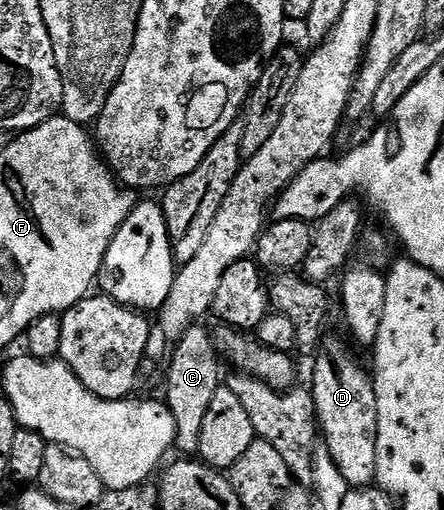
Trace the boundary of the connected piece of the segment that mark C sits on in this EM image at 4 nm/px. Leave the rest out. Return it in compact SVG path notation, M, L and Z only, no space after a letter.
M202 323L195 324L189 330L185 330L183 337L174 344L170 353L167 364L167 396L165 403L168 410L173 414L175 423L175 448L183 451L183 454L195 454L199 450L199 435L201 426L205 423L205 413L209 411L209 402L213 402L213 394L221 387L221 376L219 380L219 364L221 357L219 349L215 347L215 337L210 331L203 329Z

